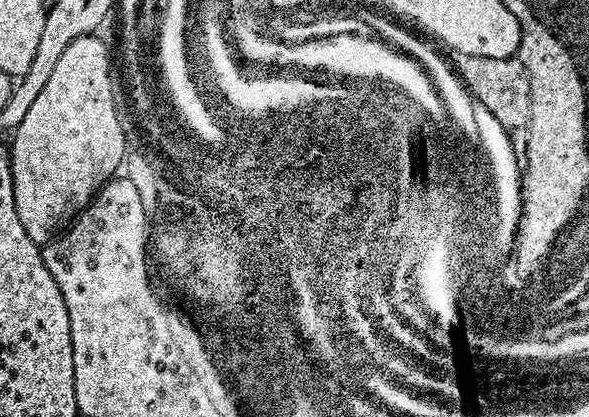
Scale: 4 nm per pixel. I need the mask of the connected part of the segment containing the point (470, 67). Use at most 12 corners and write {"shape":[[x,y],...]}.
{"shape":[[451,51],[474,101],[509,138],[529,135],[529,73],[517,57]]}

